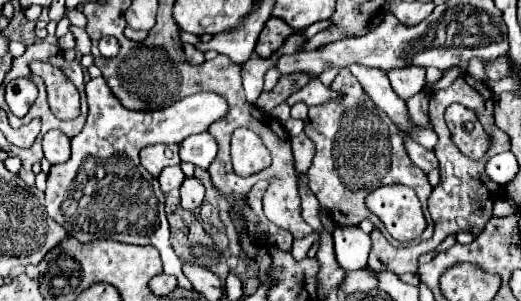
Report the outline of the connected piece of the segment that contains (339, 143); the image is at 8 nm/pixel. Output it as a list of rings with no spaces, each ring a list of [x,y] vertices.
[[[343,68],[337,74],[331,88],[343,92],[345,98],[339,102],[311,106],[309,116],[305,120],[305,134],[313,140],[317,148],[313,164],[307,170],[309,188],[317,196],[319,204],[325,210],[329,210],[335,226],[357,226],[361,220],[367,218],[383,233],[390,244],[398,247],[400,243],[390,236],[379,218],[367,212],[363,204],[365,196],[383,184],[399,182],[411,186],[417,192],[427,212],[427,198],[433,188],[425,172],[413,166],[407,158],[407,152],[403,148],[403,134],[393,126],[389,116],[371,102],[371,98],[363,92],[361,84],[357,84],[355,76],[351,76],[349,68]]]

